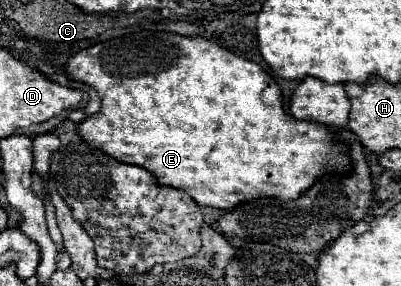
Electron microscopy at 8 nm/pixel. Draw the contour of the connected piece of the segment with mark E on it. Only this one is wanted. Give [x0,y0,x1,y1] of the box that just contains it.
[66,32,350,210]

